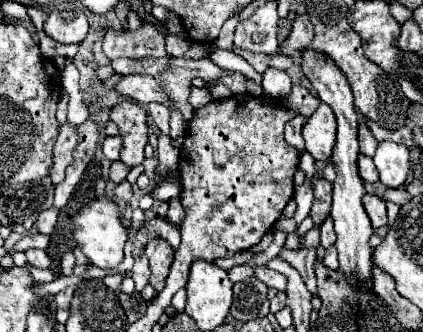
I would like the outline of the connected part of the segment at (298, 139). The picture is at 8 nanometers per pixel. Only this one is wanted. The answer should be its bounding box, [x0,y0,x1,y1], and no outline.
[285,116,305,154]

